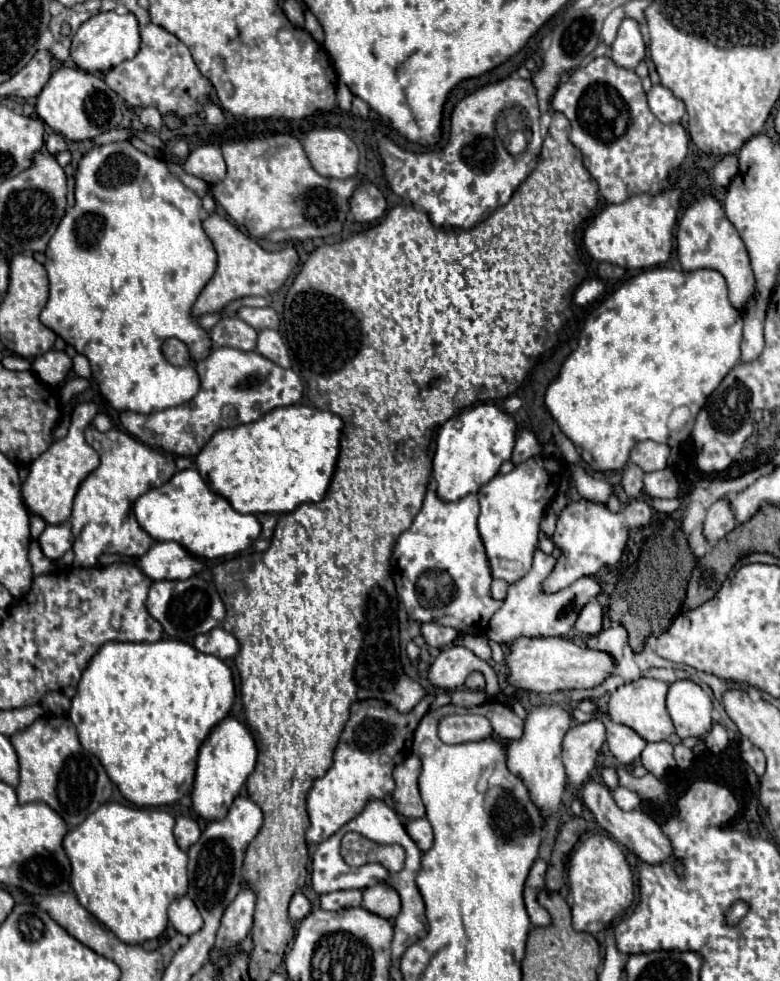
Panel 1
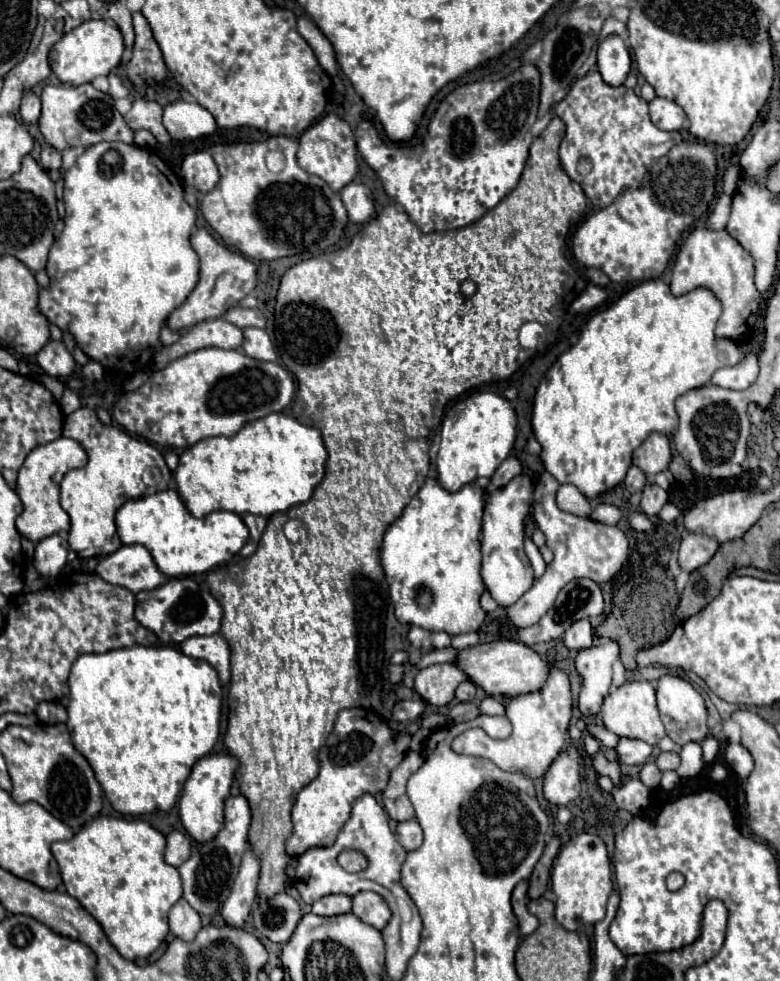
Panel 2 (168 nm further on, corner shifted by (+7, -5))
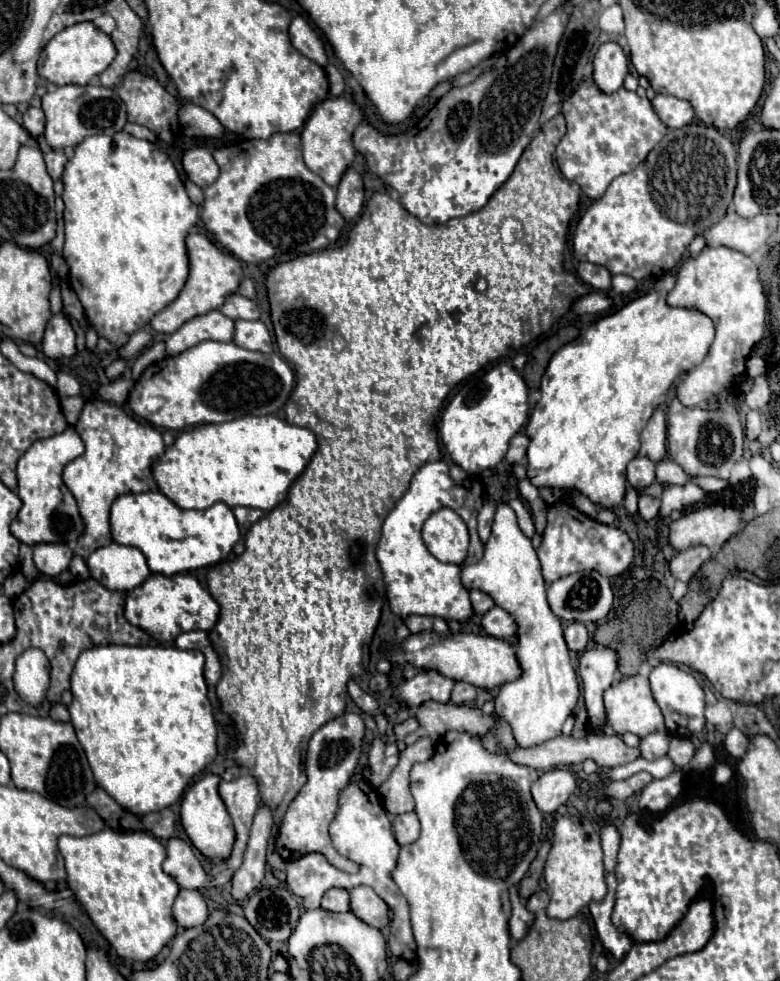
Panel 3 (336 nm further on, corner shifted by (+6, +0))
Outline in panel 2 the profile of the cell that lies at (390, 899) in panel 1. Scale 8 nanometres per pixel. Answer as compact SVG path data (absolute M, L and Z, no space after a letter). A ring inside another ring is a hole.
M359 892L353 896L353 914L367 922L369 926L375 926L377 930L383 930L385 924L391 918L391 910L387 902L375 894L375 892Z

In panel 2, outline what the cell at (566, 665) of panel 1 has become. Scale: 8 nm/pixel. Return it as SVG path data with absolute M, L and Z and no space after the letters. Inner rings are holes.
M491 640L475 648L465 648L459 652L457 664L465 670L469 680L479 684L487 694L509 698L541 690L543 682L547 682L547 674L551 672L551 662L547 658L517 640Z

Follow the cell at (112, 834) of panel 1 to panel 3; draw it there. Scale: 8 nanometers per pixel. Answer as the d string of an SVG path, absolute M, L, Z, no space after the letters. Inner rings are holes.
M112 829L98 831L88 837L70 837L62 835L58 841L58 849L64 857L68 885L76 895L78 903L96 925L96 929L104 935L104 939L114 947L120 959L132 961L150 961L154 959L162 947L176 935L176 921L172 917L172 903L180 891L176 881L162 871L162 861L166 857L164 845L150 833L118 833Z

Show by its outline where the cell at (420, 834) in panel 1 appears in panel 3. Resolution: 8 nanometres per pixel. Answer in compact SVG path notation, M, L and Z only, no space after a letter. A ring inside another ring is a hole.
M416 813L396 815L396 819L392 821L392 831L394 831L394 837L400 845L414 843L420 835L420 821L418 821Z

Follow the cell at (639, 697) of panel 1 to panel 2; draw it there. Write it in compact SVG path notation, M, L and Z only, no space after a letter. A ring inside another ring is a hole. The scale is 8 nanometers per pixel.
M627 682L619 688L613 688L601 706L601 718L609 732L625 738L639 738L651 746L657 746L665 736L665 726L655 704L655 688L649 682Z

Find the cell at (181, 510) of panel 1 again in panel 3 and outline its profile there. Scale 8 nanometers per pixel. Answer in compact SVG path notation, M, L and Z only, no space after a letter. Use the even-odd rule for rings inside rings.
M160 491L120 495L112 503L110 531L116 543L140 549L152 573L160 573L166 577L224 561L240 537L234 513L228 505L214 503L212 507L202 511L186 511L176 507Z

